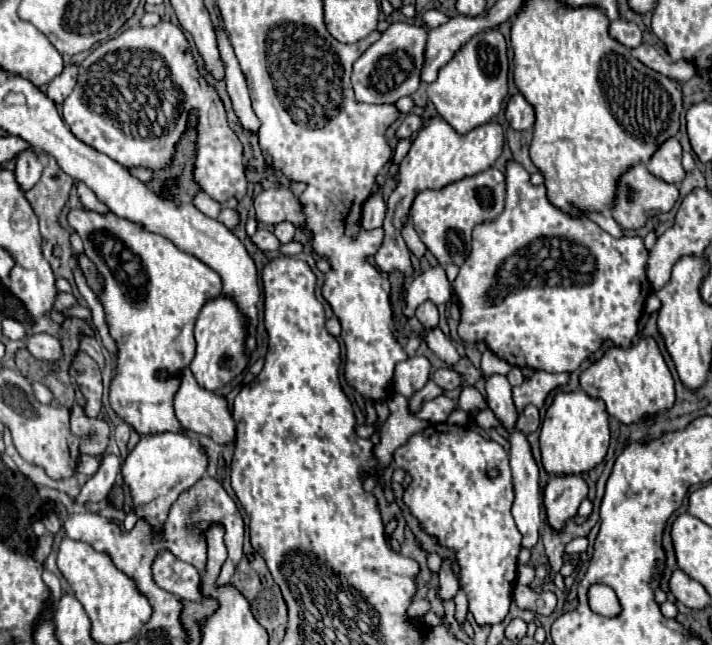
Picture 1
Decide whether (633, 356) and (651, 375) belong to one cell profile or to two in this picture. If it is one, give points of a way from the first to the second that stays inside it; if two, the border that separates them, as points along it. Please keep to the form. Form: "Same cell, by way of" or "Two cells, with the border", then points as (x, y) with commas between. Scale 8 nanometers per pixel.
Same cell, by way of (641, 368)

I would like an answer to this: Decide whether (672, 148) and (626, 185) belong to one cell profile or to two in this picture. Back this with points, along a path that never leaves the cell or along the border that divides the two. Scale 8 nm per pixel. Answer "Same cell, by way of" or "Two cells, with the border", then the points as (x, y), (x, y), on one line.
Two cells, with the border (646, 163), (647, 170), (651, 174), (662, 178), (665, 182), (678, 185)

